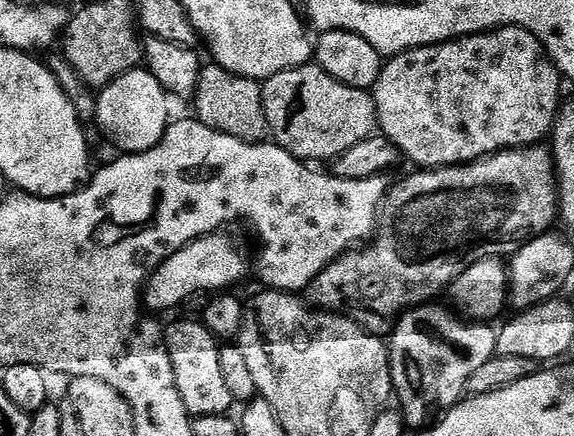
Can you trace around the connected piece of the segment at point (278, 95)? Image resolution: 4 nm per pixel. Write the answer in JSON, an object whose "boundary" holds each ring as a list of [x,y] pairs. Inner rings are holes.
{"boundary":[[[314,62],[268,77],[262,84],[262,101],[273,143],[303,162],[333,161],[356,142],[367,140],[376,128],[373,95],[337,81]]]}

